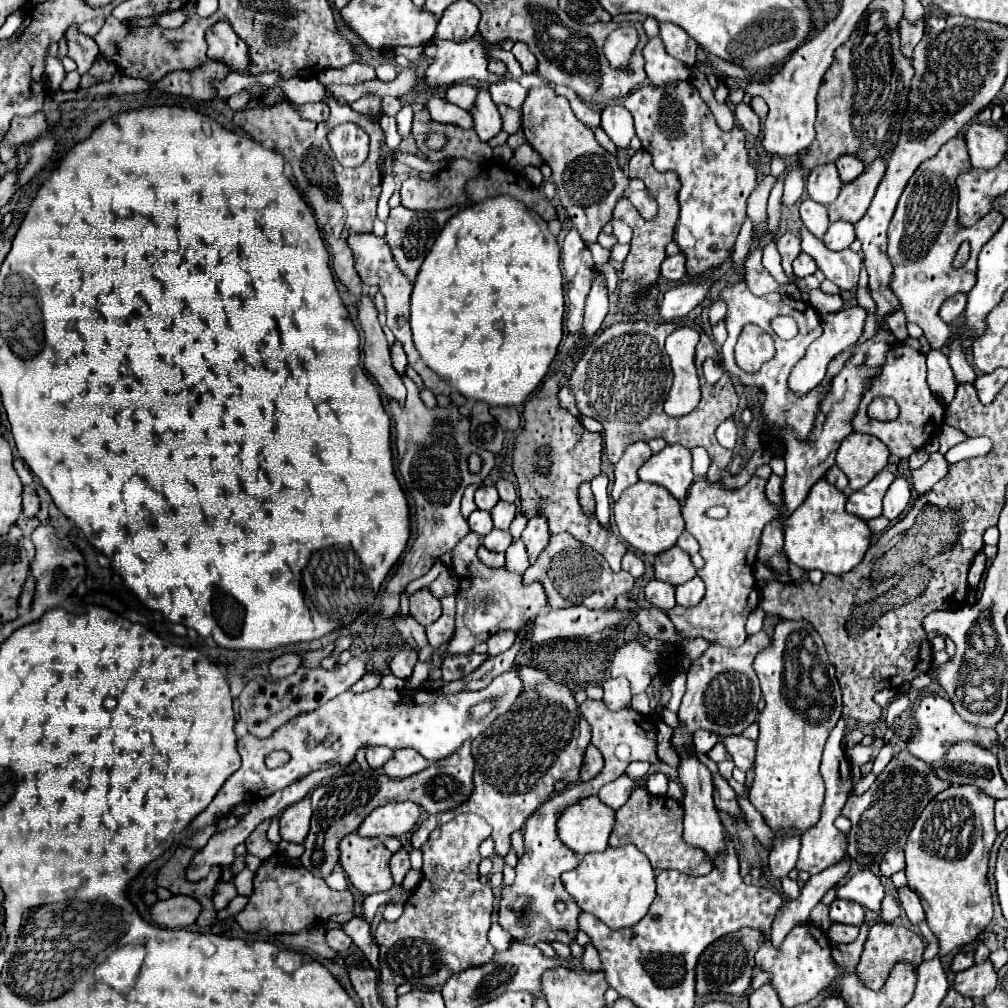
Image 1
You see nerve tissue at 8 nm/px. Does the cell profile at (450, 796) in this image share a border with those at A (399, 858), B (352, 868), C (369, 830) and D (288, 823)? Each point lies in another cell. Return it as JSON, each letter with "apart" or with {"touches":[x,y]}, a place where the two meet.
{"A":"apart","B":{"touches":[339,843]},"C":{"touches":[387,803]},"D":{"touches":[311,818]}}

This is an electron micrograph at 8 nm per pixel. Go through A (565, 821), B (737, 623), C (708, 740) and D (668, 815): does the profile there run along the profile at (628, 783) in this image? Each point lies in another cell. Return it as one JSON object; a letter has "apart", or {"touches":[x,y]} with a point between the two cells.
{"A":{"touches":[605,803]},"B":"apart","C":"apart","D":{"touches":[630,796]}}

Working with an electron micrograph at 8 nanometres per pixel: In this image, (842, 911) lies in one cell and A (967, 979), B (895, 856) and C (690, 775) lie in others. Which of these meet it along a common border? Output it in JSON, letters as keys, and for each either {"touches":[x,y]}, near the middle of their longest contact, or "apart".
{"A":"apart","B":"apart","C":"apart"}

